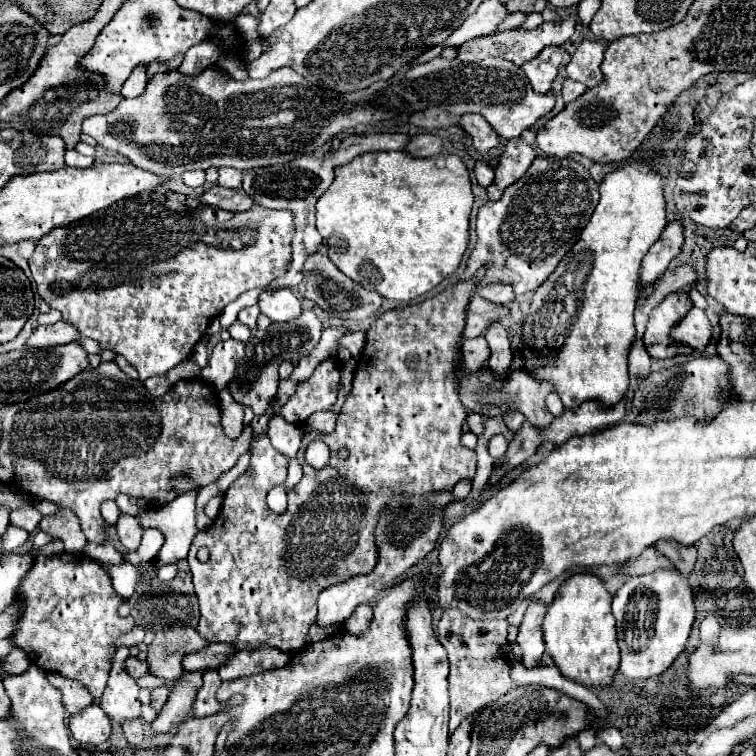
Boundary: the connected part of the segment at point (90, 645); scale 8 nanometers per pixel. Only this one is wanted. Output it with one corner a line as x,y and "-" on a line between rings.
78,554
36,556
34,566
28,570
28,574
24,576
18,588
18,596
24,600
24,616
16,624
16,630
12,634
16,646
22,648
28,654
28,658
42,670
58,672
66,678
78,680
88,688
88,692
94,698
100,698
106,688
108,672
112,668
112,656
116,652
114,640
120,638
130,628
134,628
132,616
122,618
118,614
118,606
128,600
116,594
104,566
88,556
78,556

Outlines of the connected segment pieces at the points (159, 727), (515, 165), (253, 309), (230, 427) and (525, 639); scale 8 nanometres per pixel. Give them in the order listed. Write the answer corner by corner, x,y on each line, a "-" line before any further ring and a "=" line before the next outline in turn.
184,672
178,680
176,688
170,692
168,702
164,704
162,712
150,724
154,734
162,734
166,730
174,730
190,712
194,704
196,690
202,686
202,672
=
522,138
509,140
500,154
500,164
494,170
494,182
486,188
490,200
498,200
506,186
516,182
526,174
532,160
536,158
536,150
528,146
=
248,306
248,308
240,310
240,314
238,314
238,322
246,324
250,330
254,330
254,328
256,328
256,318
258,318
258,314
260,314
258,306
=
222,388
218,392
220,400
220,410
222,410
222,424
224,432
232,438
236,438
242,432
242,418
244,418
244,406
236,404
236,400
230,402
230,392
228,388
=
530,604
522,624
518,626
518,644
522,646
522,658
524,658
524,666
532,668
536,666
536,660
542,656
544,652
544,640
542,640
542,620
546,614
546,606
544,604

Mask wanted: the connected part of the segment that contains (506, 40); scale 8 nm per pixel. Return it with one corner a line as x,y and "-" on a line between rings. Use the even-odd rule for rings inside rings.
570,16
570,18
560,20
560,22
544,22
542,26
534,28
534,30
516,28
516,30
494,32
494,34
490,34
490,36
474,38
474,40
462,44
462,46
456,50
456,58
460,58
462,62
480,62
480,60
484,60
484,58
488,58
488,56
500,56
500,58
504,58
504,60
514,62
516,66
522,66
524,62
536,58
546,46
562,46
562,44
566,44
566,42
572,38
574,24
576,24
576,20

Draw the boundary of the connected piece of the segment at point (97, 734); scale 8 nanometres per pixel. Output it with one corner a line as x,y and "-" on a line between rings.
94,704
84,708
84,712
72,716
68,728
70,728
70,734
78,742
92,744
92,746
98,746
98,744
106,742
110,732
112,732
108,716
102,712
100,706
94,706

